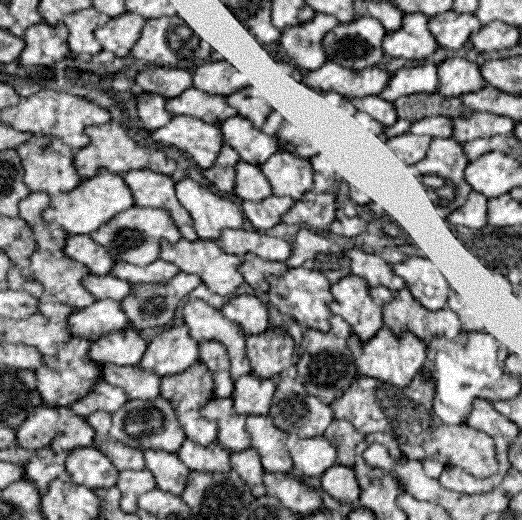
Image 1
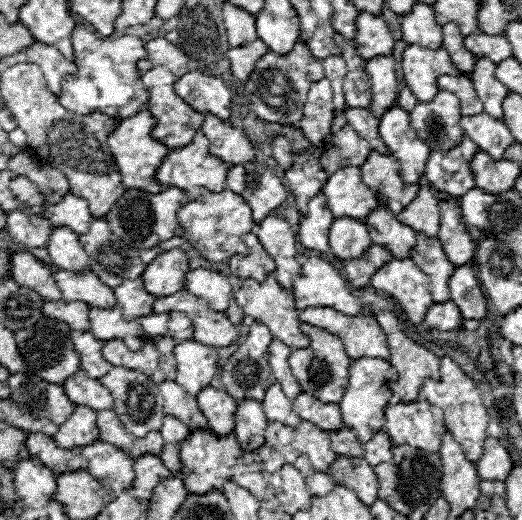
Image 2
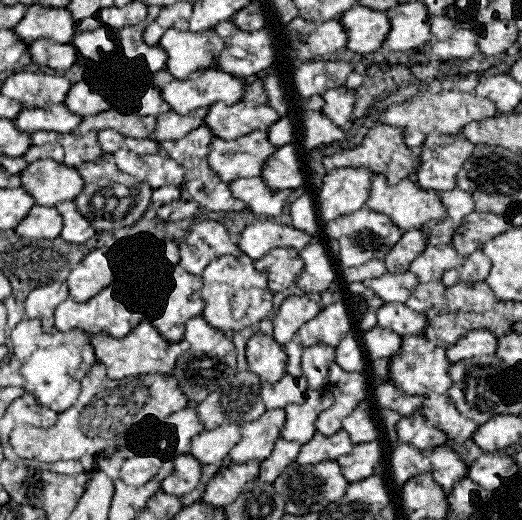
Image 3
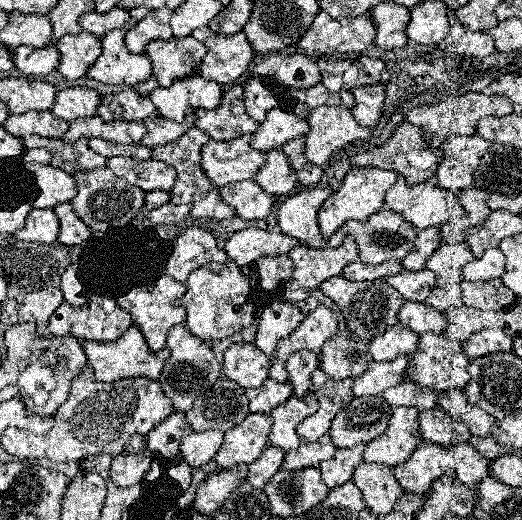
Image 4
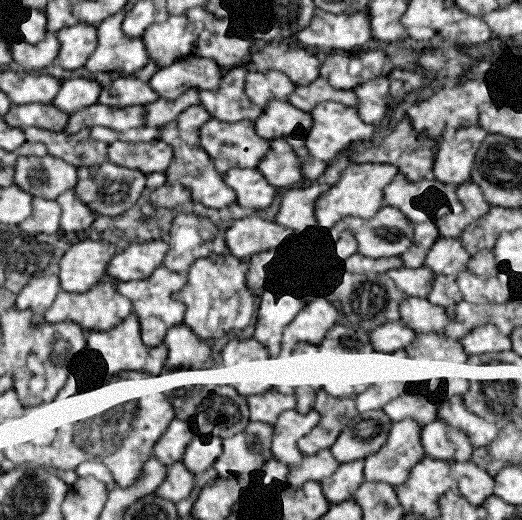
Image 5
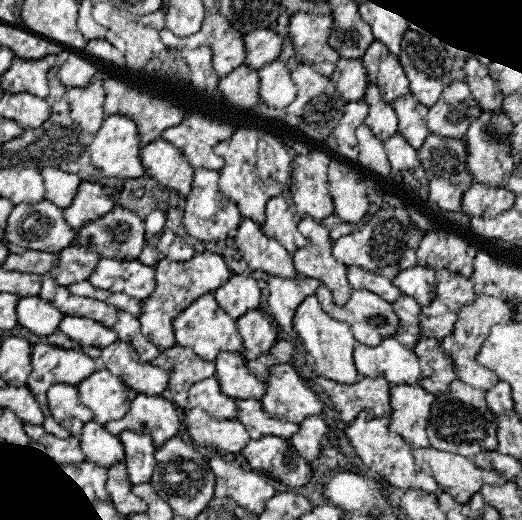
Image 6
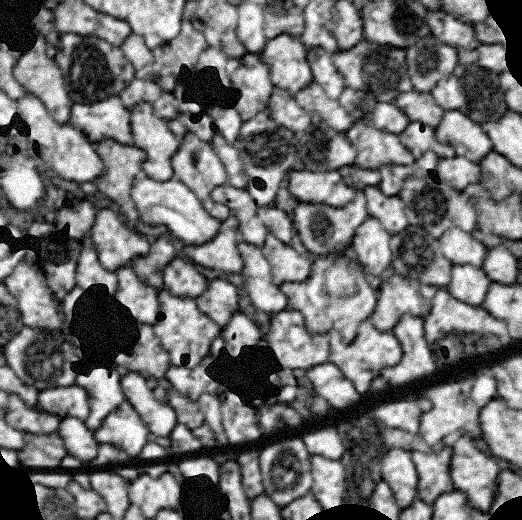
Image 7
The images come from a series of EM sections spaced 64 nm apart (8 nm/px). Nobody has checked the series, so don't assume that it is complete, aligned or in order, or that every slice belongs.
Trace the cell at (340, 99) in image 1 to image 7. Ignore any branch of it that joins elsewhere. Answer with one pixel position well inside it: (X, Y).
(148, 356)

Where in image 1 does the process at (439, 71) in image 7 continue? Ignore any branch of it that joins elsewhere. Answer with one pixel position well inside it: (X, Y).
(130, 484)

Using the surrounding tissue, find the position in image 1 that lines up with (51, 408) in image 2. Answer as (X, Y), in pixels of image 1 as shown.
(161, 512)

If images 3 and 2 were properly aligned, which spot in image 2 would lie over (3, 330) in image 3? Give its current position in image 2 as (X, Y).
(125, 24)

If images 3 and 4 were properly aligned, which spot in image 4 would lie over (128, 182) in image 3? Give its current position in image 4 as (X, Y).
(118, 184)

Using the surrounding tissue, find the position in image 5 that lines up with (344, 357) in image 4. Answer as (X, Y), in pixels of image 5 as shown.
(342, 343)

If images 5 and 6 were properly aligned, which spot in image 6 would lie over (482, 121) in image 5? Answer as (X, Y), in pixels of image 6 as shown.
(417, 455)

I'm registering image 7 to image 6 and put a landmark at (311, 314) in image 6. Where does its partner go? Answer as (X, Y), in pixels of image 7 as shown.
(201, 227)

